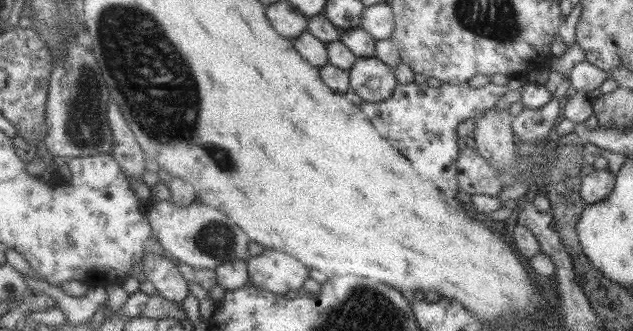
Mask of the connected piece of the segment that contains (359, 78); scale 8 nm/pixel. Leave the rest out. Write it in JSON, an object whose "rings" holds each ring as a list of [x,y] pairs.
{"rings":[[[356,57],[348,72],[349,88],[366,102],[388,98],[397,83],[393,69],[376,57]]]}

